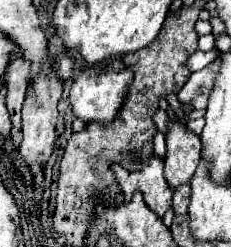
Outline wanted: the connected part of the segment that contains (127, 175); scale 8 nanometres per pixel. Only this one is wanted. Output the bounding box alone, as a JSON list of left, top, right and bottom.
[110,154,172,216]

